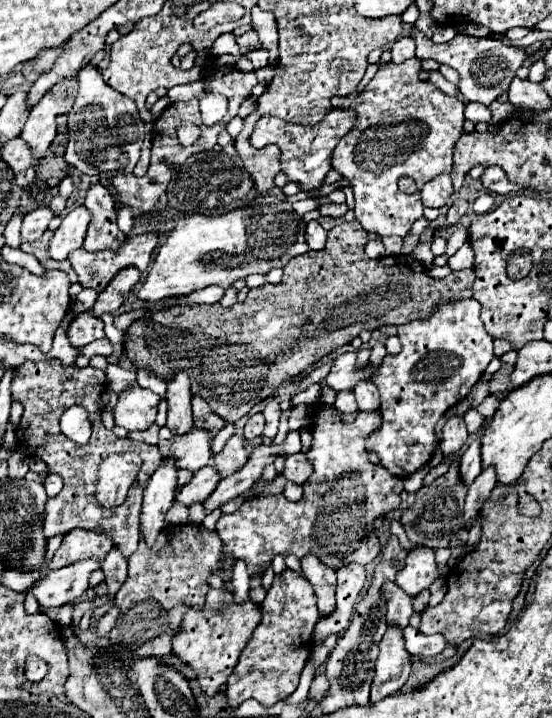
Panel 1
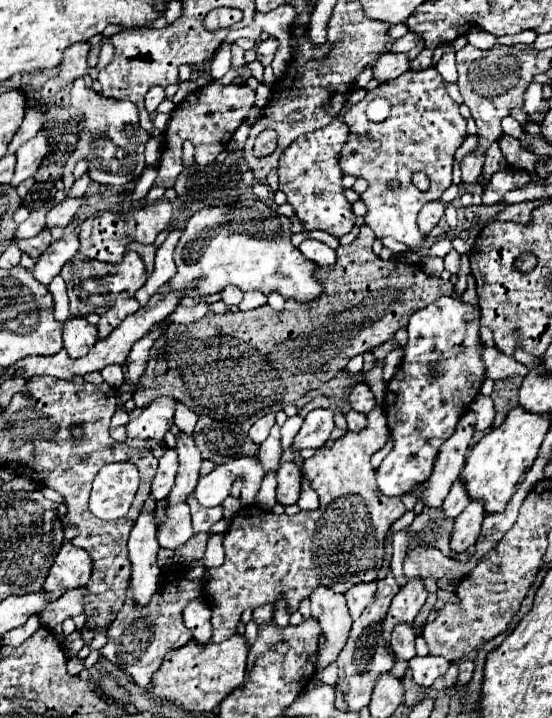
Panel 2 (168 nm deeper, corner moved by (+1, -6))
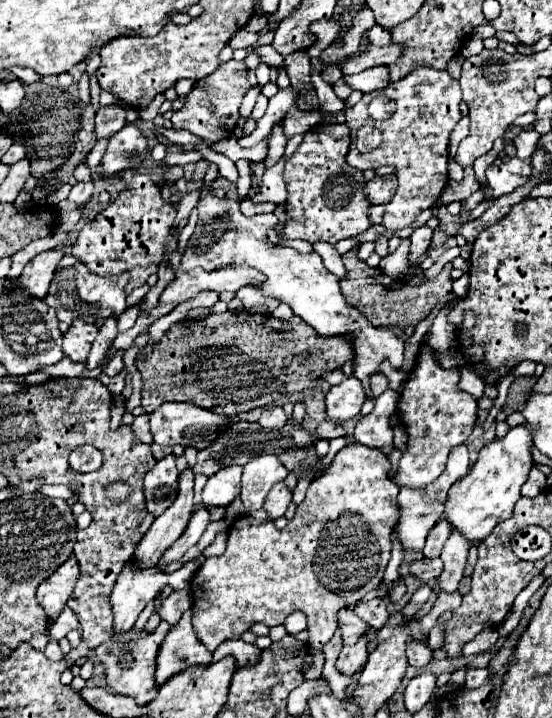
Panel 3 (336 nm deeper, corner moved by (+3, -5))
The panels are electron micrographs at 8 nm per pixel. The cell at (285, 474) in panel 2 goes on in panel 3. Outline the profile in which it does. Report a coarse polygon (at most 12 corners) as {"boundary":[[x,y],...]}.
{"boundary":[[284,482],[268,492],[264,510],[270,520],[284,516],[292,492]]}

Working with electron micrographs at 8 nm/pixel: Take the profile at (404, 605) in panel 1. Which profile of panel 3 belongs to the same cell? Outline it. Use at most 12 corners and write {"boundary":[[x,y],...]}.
{"boundary":[[416,640],[406,648],[408,664],[424,668],[432,650]]}

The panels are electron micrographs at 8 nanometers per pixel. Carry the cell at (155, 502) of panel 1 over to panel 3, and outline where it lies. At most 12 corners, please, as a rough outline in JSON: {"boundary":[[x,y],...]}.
{"boundary":[[130,558],[110,594],[114,632],[138,614],[168,584],[156,566]]}

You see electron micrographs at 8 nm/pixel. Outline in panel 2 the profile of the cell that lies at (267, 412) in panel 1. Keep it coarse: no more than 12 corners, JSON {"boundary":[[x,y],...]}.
{"boundary":[[280,427],[260,445],[264,473],[278,471],[282,453]]}

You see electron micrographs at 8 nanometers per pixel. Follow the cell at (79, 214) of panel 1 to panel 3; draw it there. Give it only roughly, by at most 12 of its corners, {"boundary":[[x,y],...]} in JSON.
{"boundary":[[62,250],[34,256],[18,284],[44,298],[62,260]]}

